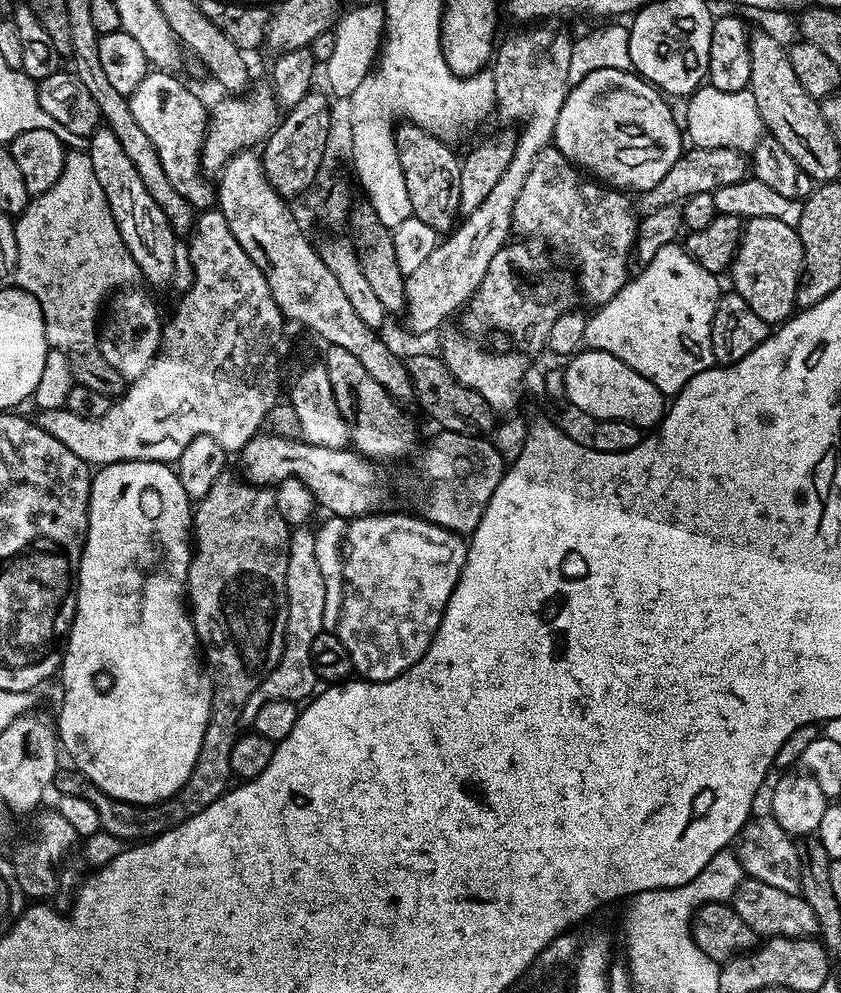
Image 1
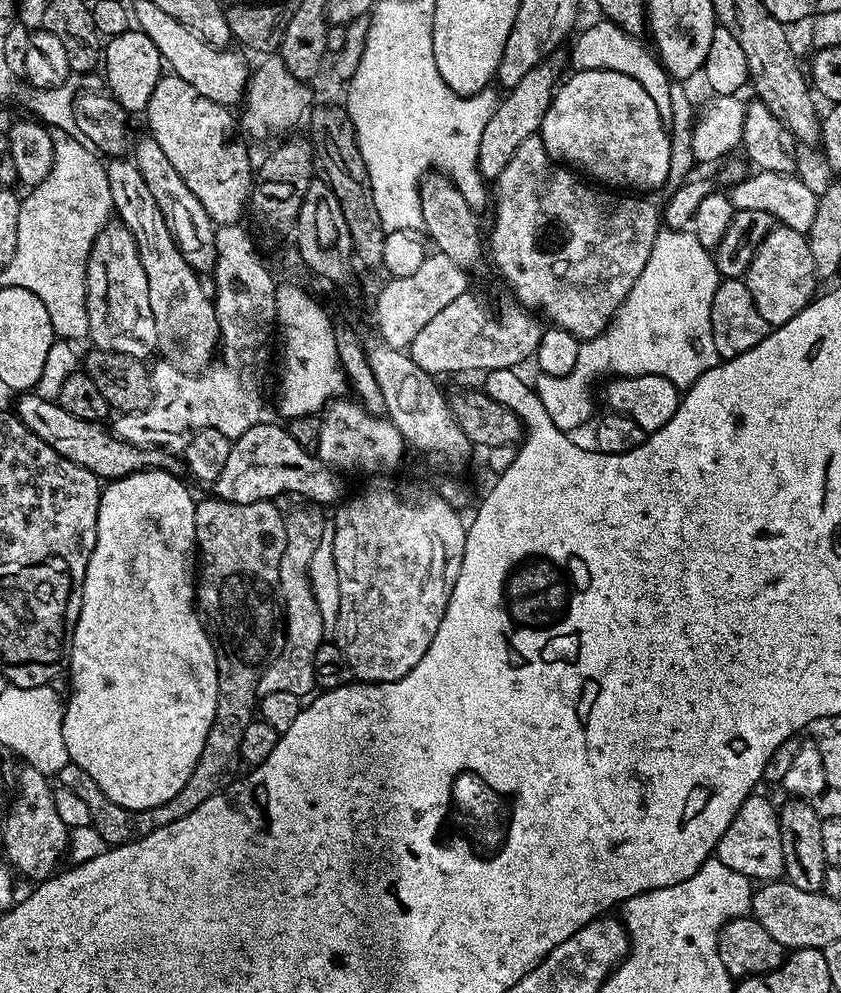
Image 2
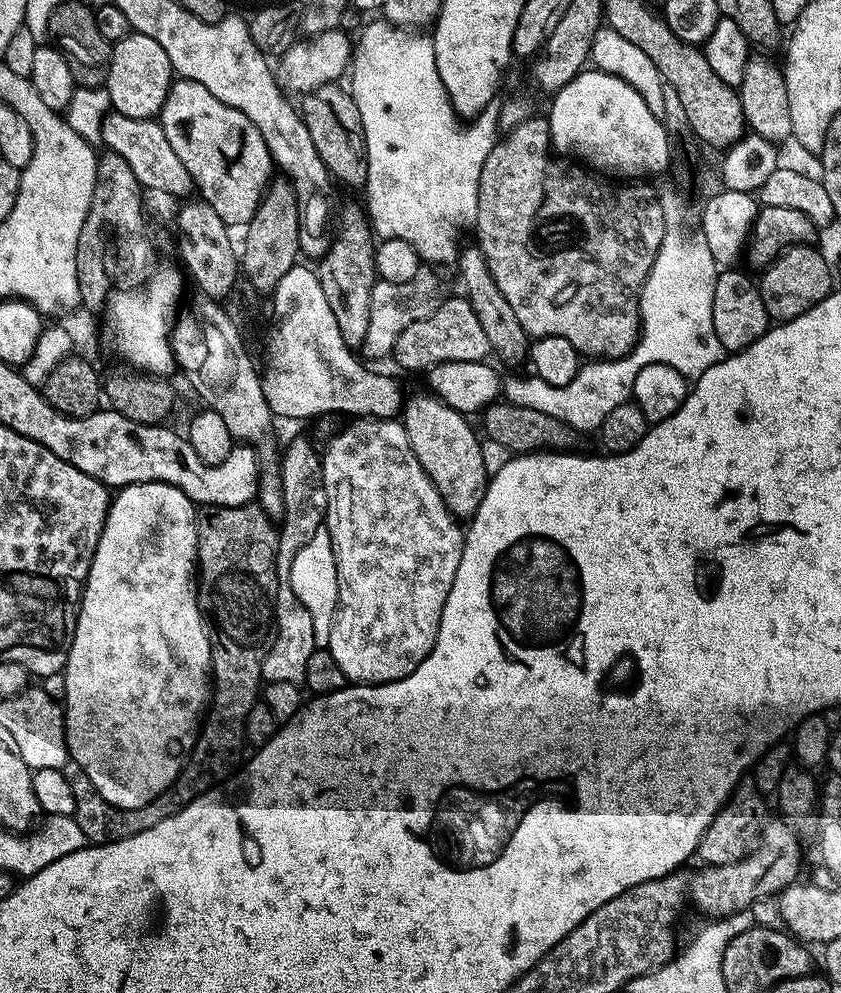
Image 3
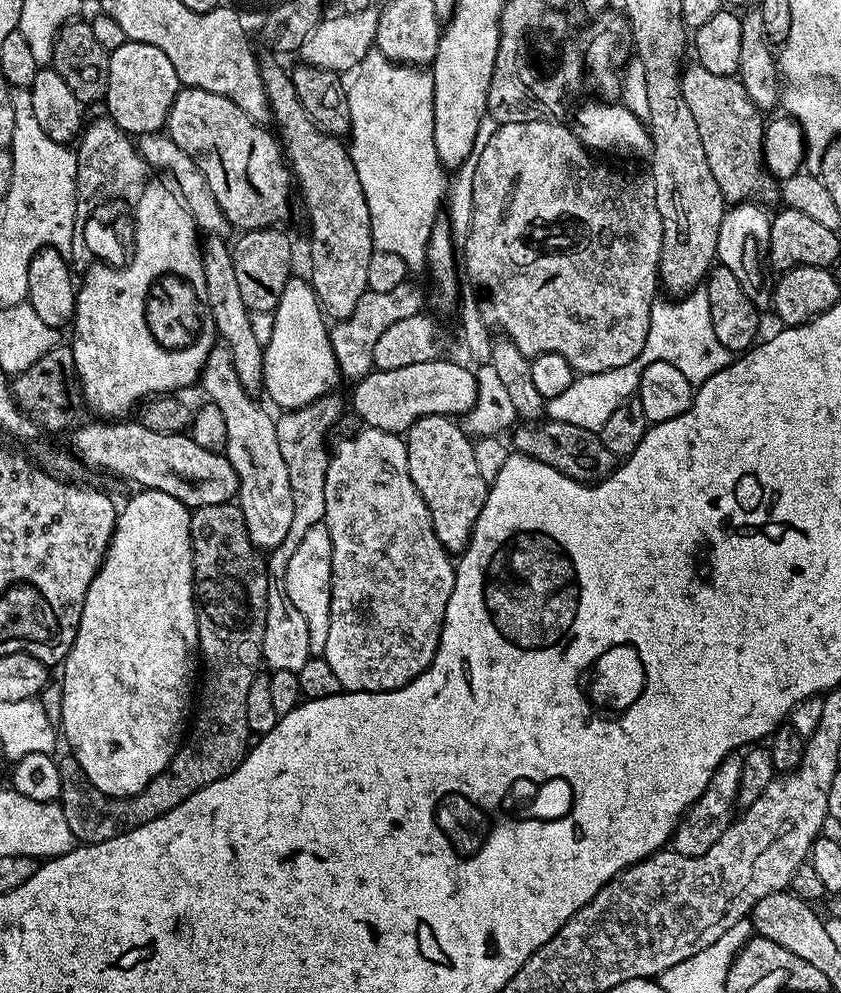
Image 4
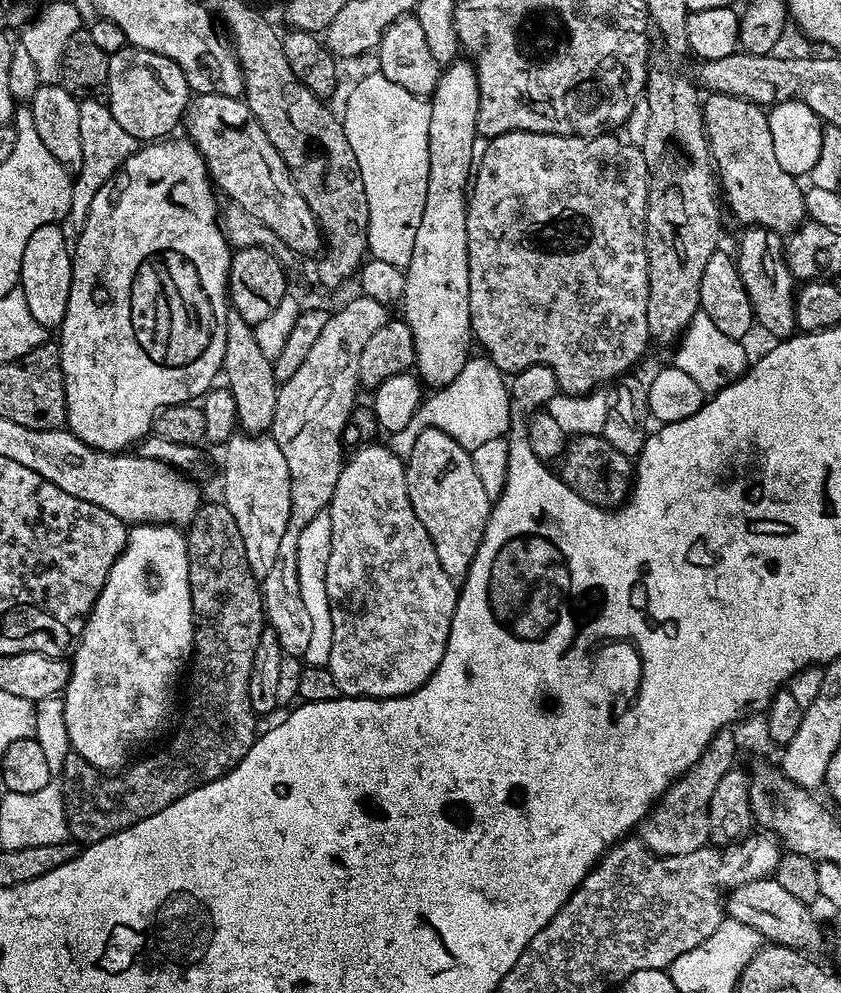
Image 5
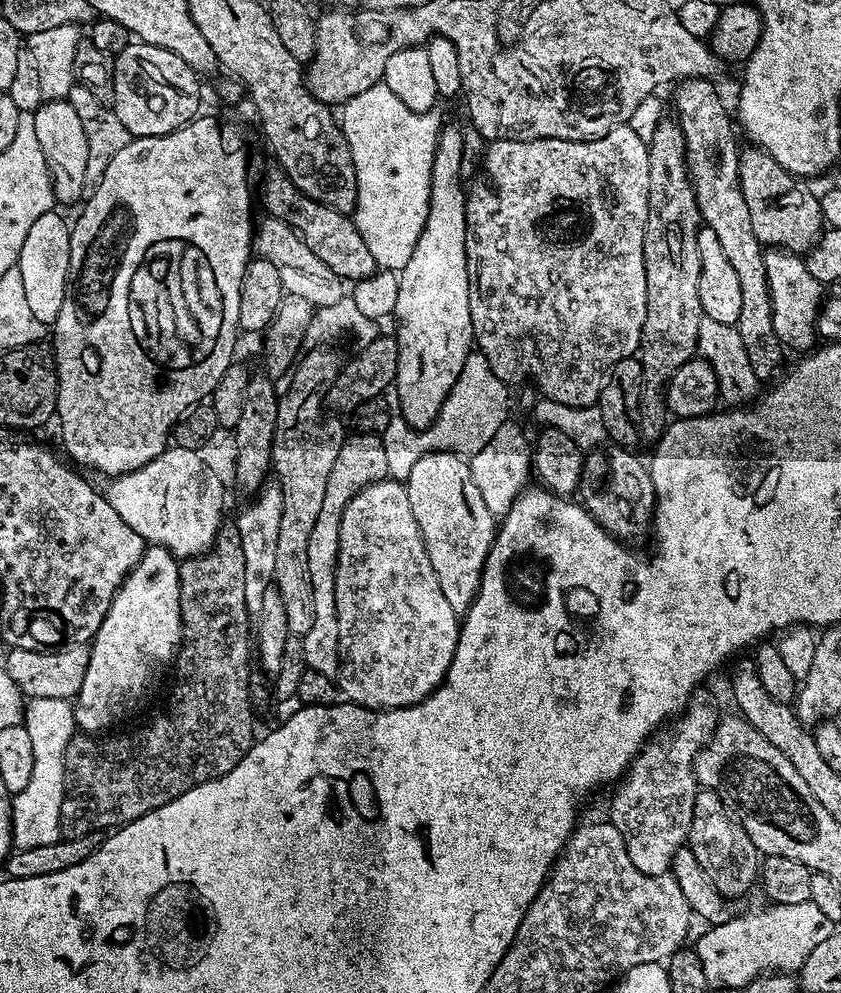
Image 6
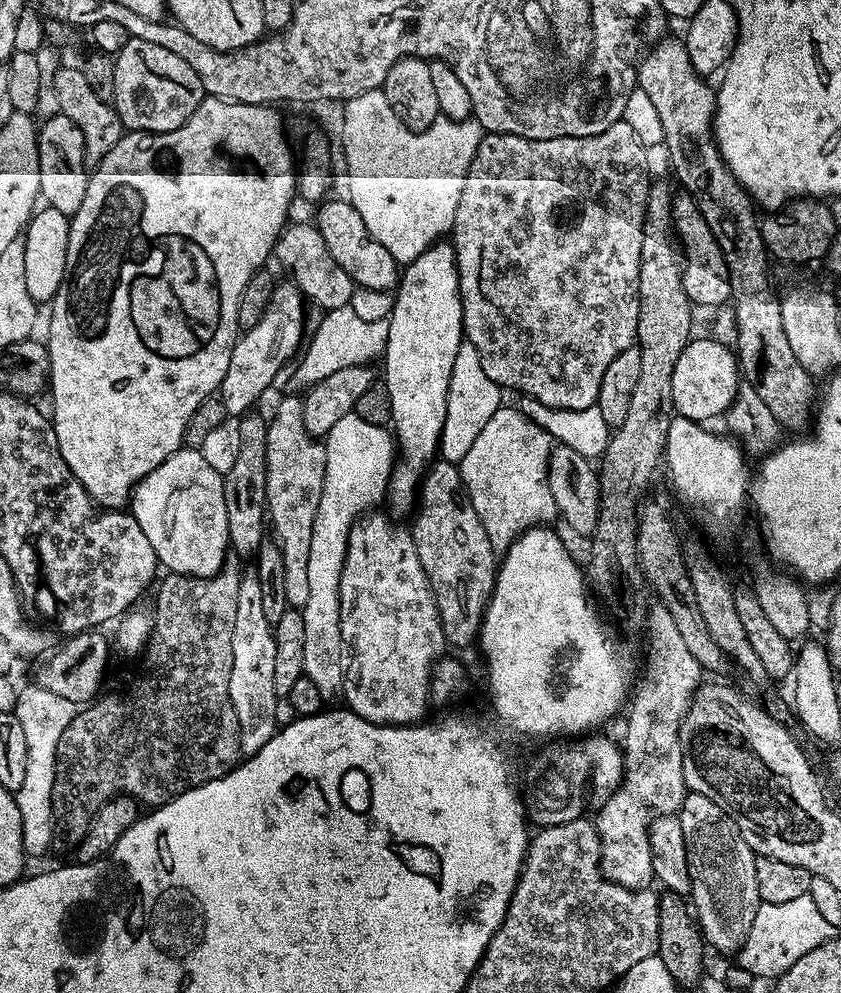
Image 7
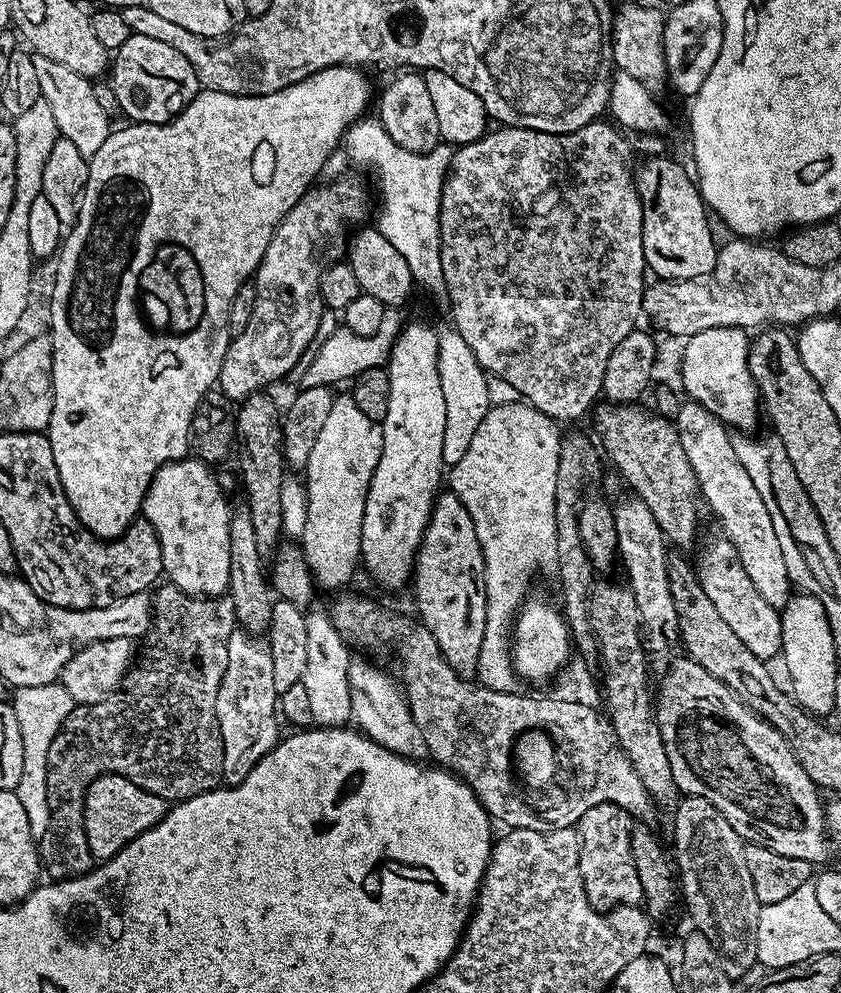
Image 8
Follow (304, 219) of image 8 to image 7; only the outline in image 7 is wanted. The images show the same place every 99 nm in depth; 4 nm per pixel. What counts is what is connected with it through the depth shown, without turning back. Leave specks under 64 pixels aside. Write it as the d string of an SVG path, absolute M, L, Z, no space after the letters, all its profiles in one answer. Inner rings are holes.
M277 283L258 326L247 329L237 339L230 354L230 366L226 366L226 378L222 378L218 389L218 398L229 417L239 418L245 415L251 409L248 407L275 382L284 363L301 351L302 341L305 339L304 307L306 301L295 284Z

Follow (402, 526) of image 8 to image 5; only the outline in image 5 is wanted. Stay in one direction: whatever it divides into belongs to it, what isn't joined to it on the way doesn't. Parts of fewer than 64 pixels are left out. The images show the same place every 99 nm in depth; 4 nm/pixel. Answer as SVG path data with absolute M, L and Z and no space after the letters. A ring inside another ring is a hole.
M457 58L441 71L436 89L430 95L426 206L422 206L422 222L414 238L414 254L406 269L402 319L410 326L410 334L414 334L415 375L425 385L433 384L431 387L436 390L443 388L445 384L454 382L454 378L458 378L462 366L466 366L468 357L474 348L472 315L470 314L470 266L468 265L466 214L468 213L470 181L474 176L474 161L478 156L476 119L478 118L479 97L476 67L464 58Z

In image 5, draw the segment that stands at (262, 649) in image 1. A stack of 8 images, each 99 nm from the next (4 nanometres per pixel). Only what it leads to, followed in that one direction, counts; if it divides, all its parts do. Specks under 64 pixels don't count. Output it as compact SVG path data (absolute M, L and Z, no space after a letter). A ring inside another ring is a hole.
M201 503L186 535L194 622L194 655L190 661L192 677L188 680L188 709L185 710L172 741L161 752L138 761L136 765L133 763L125 767L119 774L105 774L90 762L83 760L78 753L69 751L66 762L58 774L58 783L63 798L64 817L68 823L68 835L73 841L105 840L106 837L121 832L123 828L137 824L142 818L158 814L158 810L166 810L170 802L190 794L190 790L198 786L222 778L231 768L238 766L238 762L247 754L257 738L258 717L250 706L248 675L250 662L254 662L254 646L258 646L260 635L266 627L261 585L258 583L258 577L250 570L250 562L246 562L246 546L242 546L238 522L234 522L234 514L230 514L224 503Z

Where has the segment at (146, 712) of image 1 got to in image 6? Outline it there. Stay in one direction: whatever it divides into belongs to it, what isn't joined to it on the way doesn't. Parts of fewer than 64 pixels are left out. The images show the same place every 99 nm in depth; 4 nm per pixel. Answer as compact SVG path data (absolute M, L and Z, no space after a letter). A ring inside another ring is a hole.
M160 544L145 547L142 558L114 594L110 610L106 610L106 618L102 618L102 626L98 626L96 635L90 641L89 665L86 666L85 676L82 678L81 690L74 699L77 729L84 734L104 734L111 729L108 727L115 720L120 720L127 712L134 711L136 703L147 694L152 679L175 661L183 635L178 560L170 549Z

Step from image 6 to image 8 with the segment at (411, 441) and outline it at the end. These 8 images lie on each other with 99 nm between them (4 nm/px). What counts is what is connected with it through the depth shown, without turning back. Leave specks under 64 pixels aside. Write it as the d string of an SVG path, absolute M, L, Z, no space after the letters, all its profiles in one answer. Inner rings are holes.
M454 326L440 328L438 338L438 378L442 382L442 394L446 398L446 434L442 437L442 458L445 465L457 464L466 454L470 441L474 438L474 430L478 430L482 418L486 418L489 410L486 382L489 373L474 358L474 350L466 346L462 334Z

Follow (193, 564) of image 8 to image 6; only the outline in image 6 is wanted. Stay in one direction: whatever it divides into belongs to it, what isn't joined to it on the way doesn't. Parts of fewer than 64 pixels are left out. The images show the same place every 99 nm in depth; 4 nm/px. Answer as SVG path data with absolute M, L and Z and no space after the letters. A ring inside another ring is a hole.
M176 445L132 472L113 477L104 493L114 510L149 545L160 544L178 559L207 550L224 522L226 486L202 462L197 449Z

